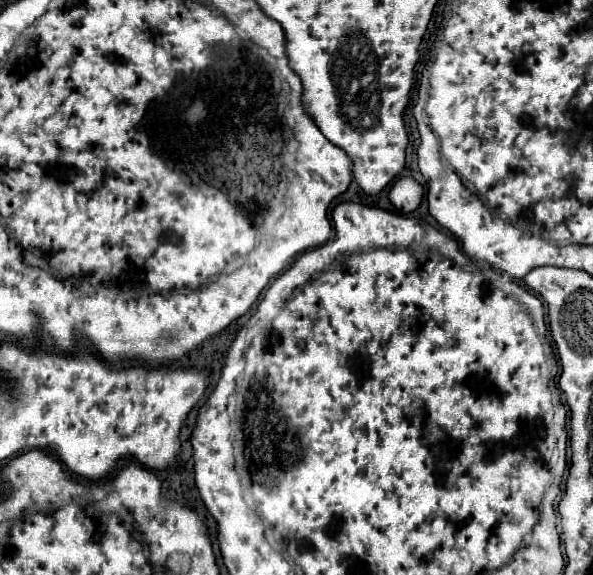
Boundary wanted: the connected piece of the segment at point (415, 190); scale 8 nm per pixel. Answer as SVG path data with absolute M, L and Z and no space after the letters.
M411 177L397 179L389 191L389 199L399 213L415 211L421 203L421 197L423 197L423 187Z

